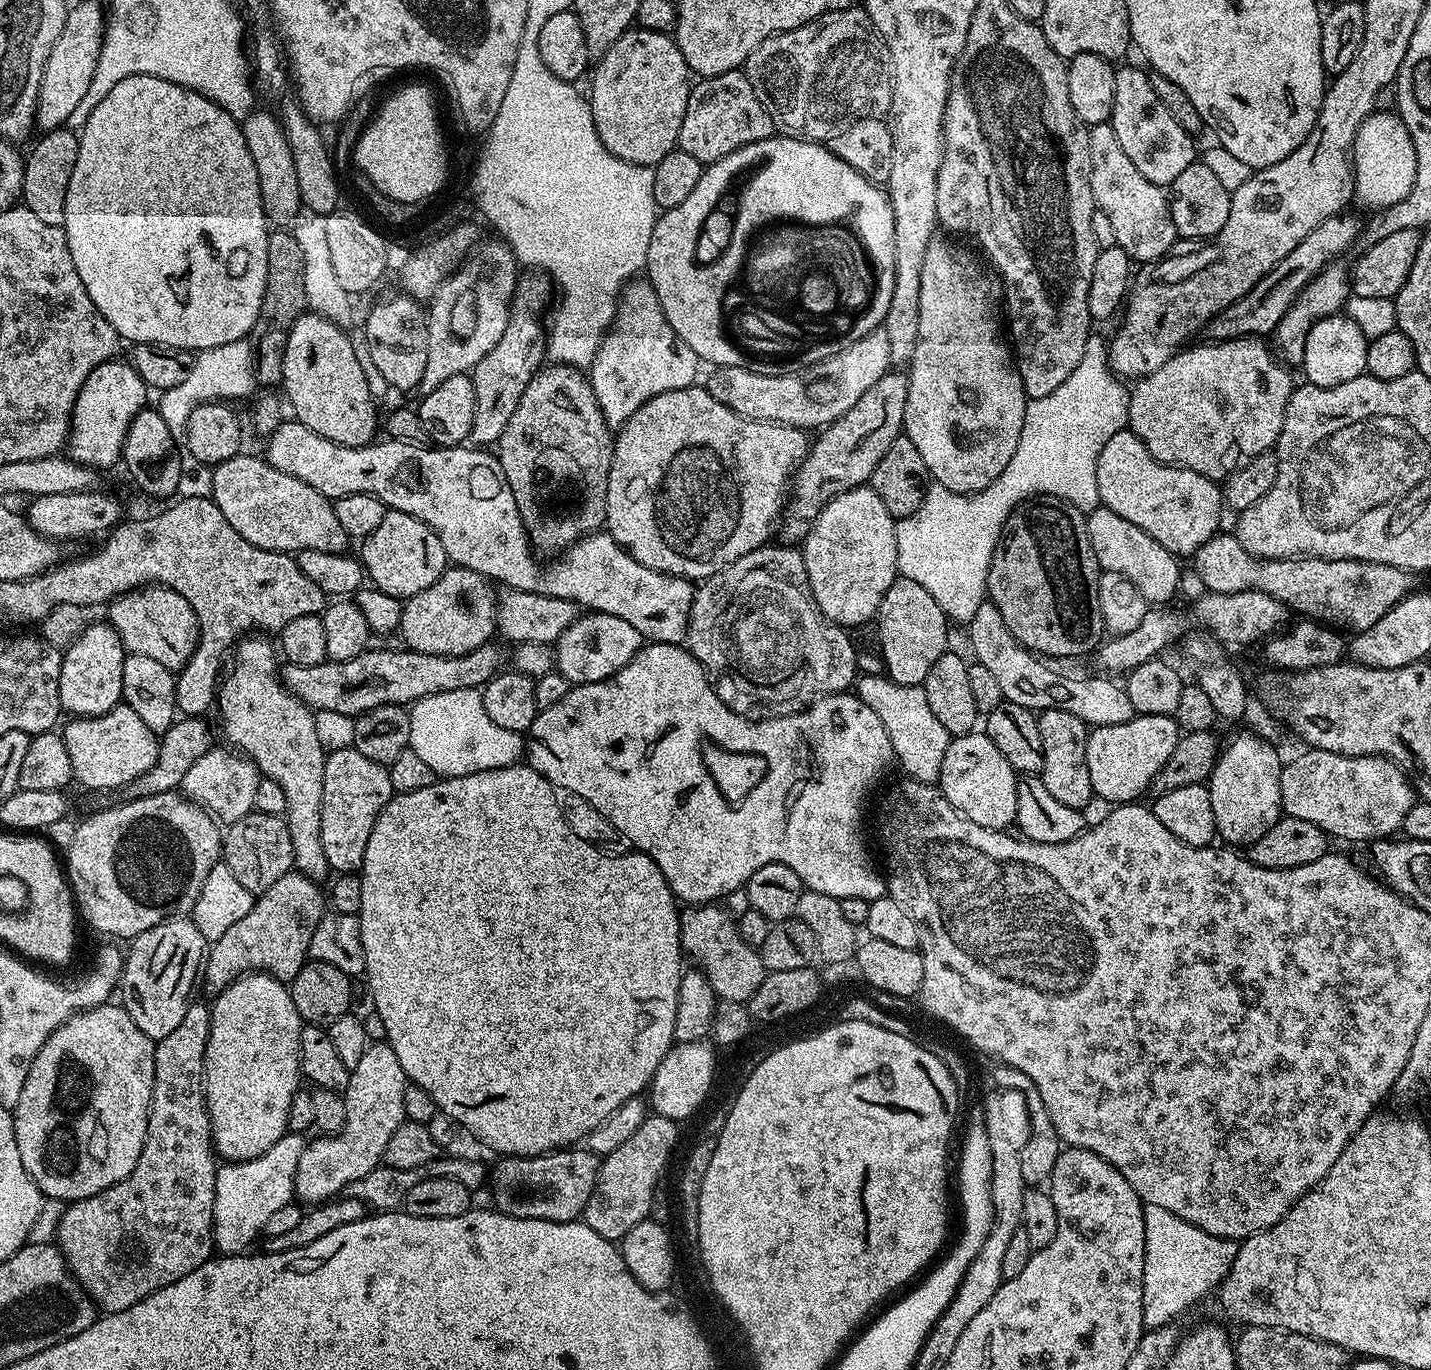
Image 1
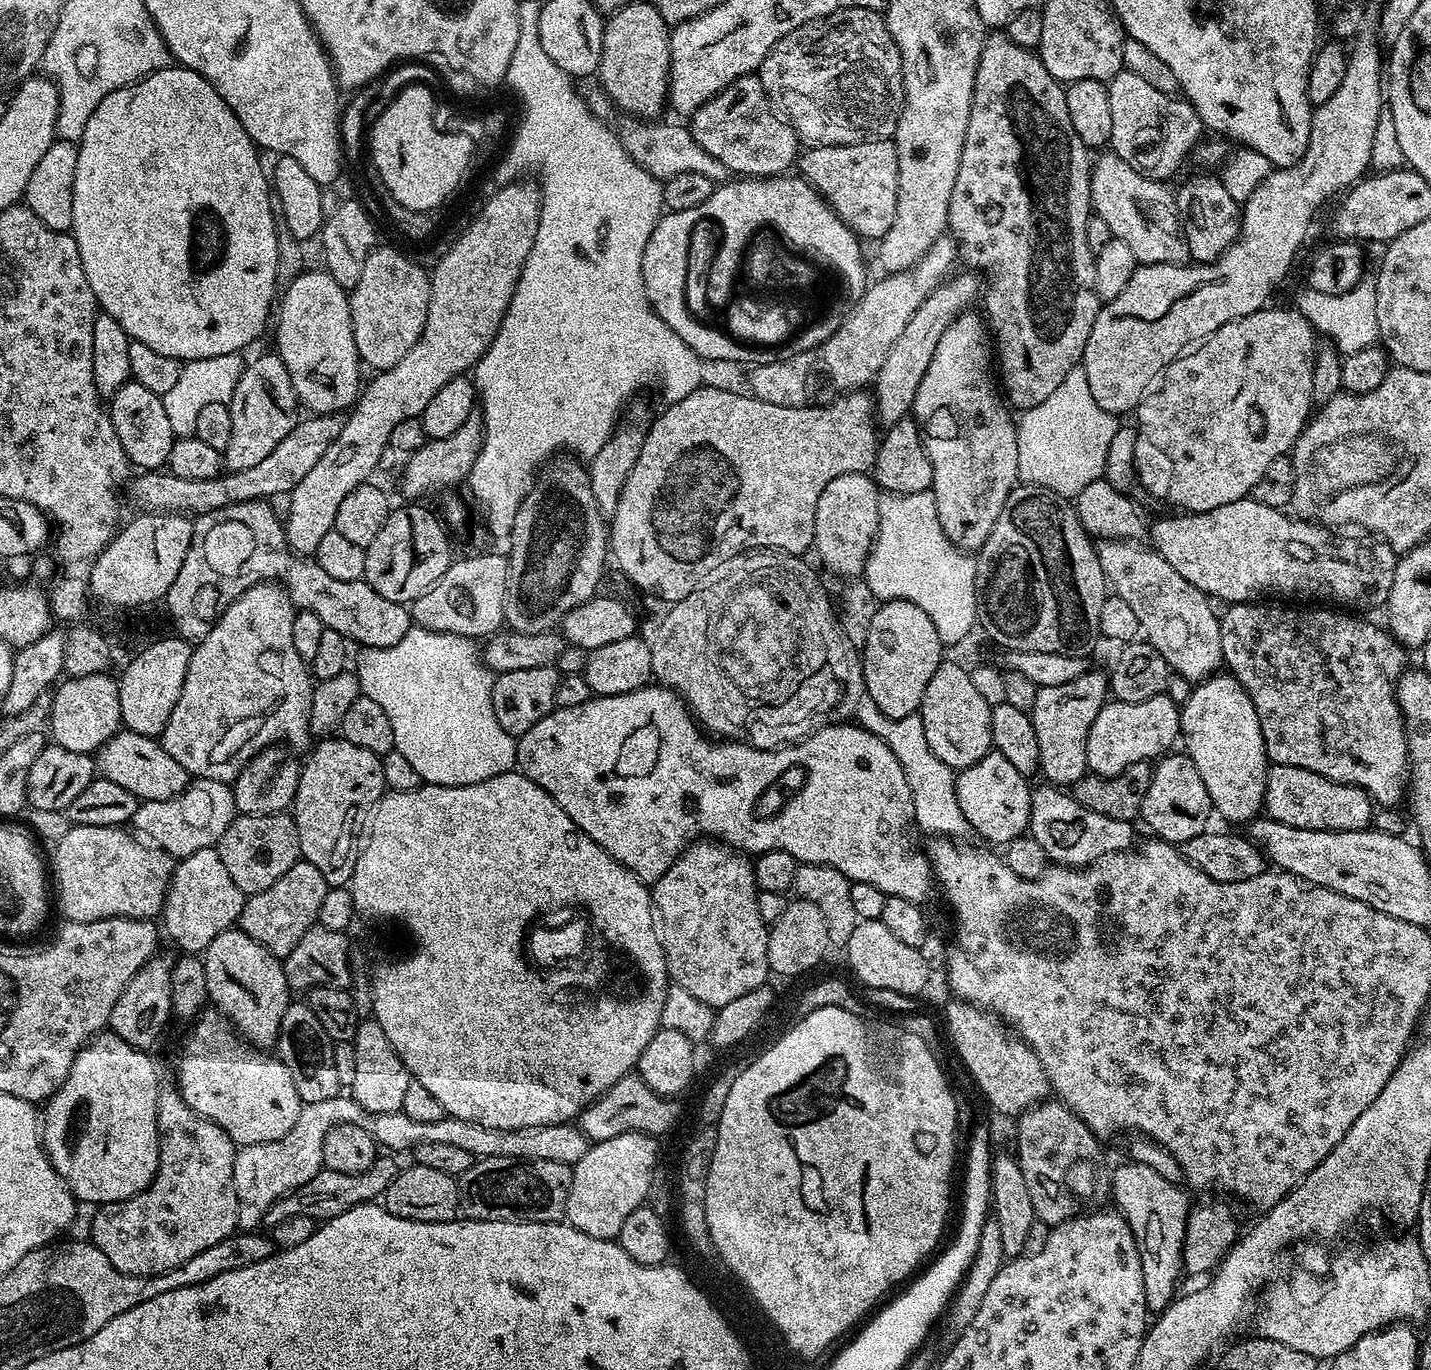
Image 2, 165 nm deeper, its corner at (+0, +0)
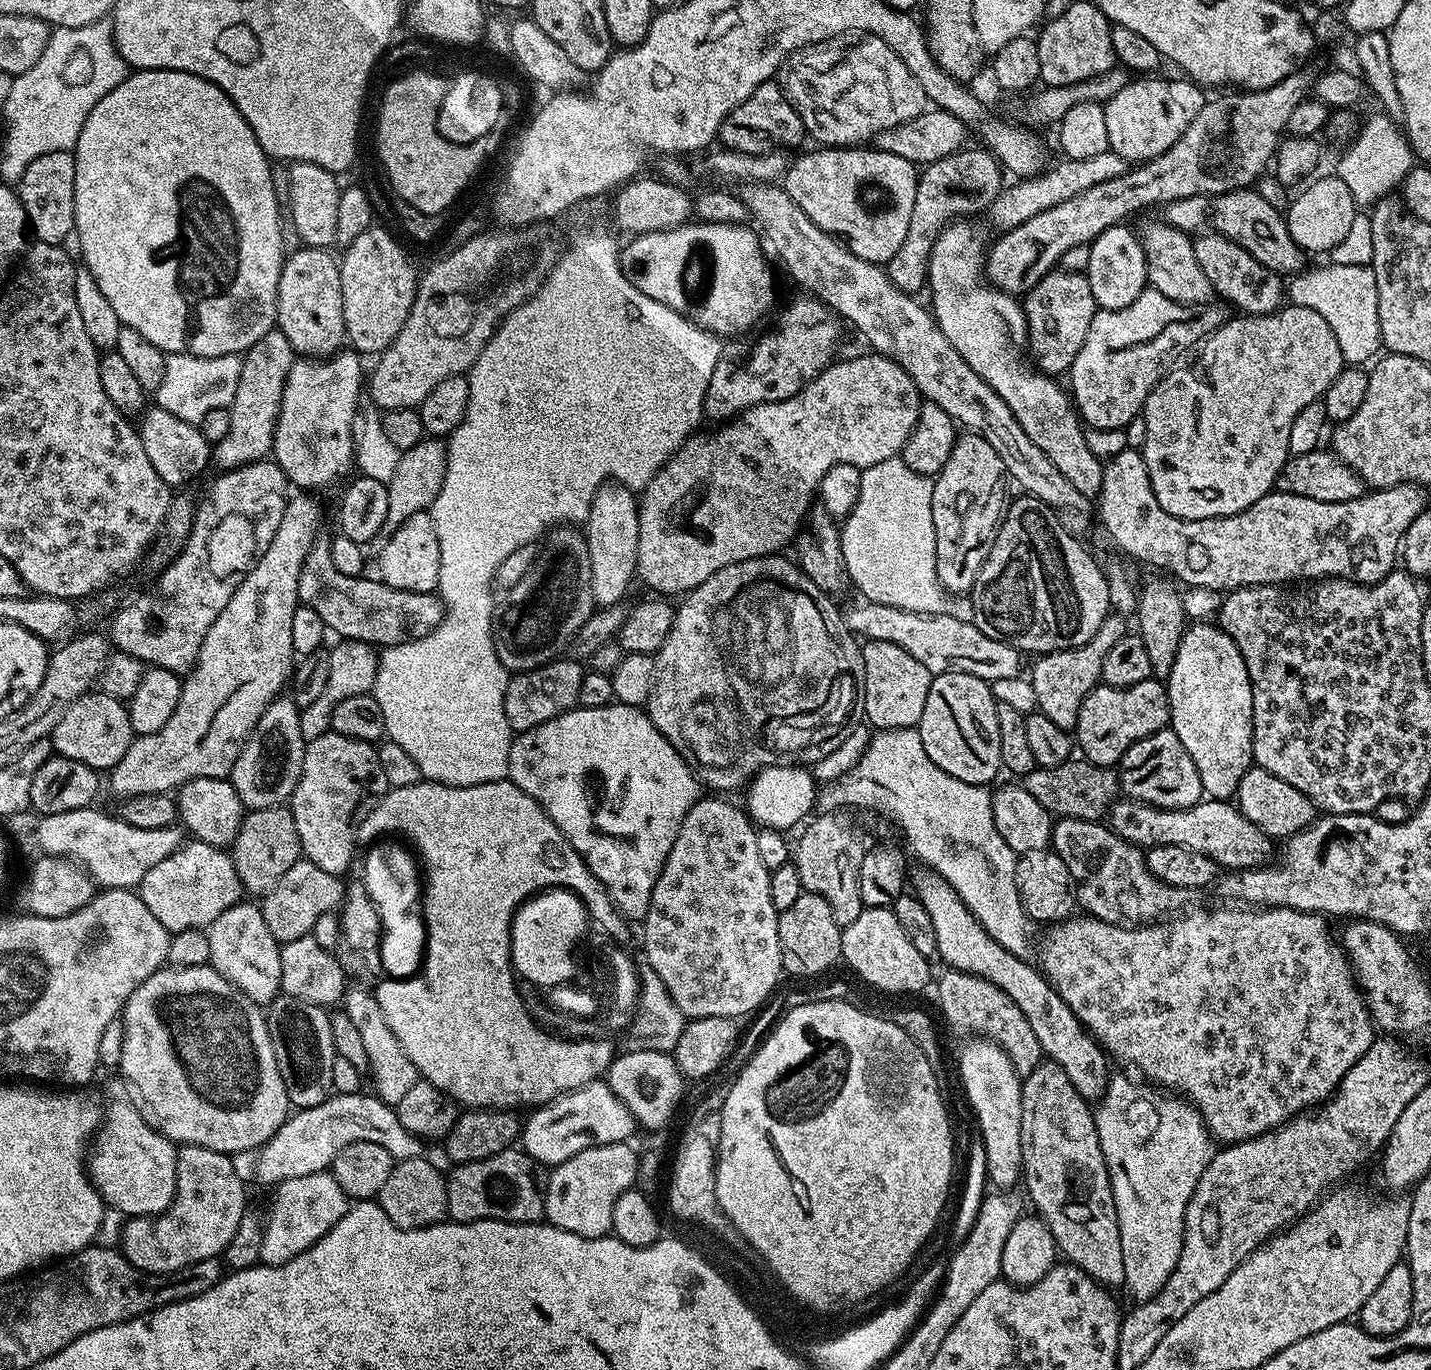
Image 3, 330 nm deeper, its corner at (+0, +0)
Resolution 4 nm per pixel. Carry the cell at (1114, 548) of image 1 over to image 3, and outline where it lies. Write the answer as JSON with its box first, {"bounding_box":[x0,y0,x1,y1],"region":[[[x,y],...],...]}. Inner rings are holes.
{"bounding_box":[926,218,1104,497],"region":[[[957,218],[947,224],[934,242],[928,263],[926,288],[927,291],[932,291],[930,311],[936,317],[936,325],[940,327],[942,334],[946,334],[950,346],[954,346],[954,350],[958,350],[958,354],[968,360],[969,366],[1000,395],[1002,402],[1010,406],[1018,426],[1022,426],[1022,430],[1030,434],[1030,442],[1034,442],[1034,446],[1038,446],[1038,450],[1042,450],[1042,454],[1046,454],[1046,458],[1050,458],[1050,462],[1054,462],[1054,466],[1058,466],[1058,470],[1062,470],[1066,478],[1070,478],[1074,490],[1078,490],[1083,496],[1095,497],[1102,486],[1104,464],[1101,457],[1090,450],[1086,428],[1074,407],[1074,401],[1065,389],[1064,392],[1060,389],[1059,379],[1037,370],[1026,359],[1024,347],[1028,320],[1024,317],[1021,301],[1013,293],[1002,292],[986,282],[985,272],[986,244],[984,246],[984,236],[979,226],[971,224],[968,218]]]}

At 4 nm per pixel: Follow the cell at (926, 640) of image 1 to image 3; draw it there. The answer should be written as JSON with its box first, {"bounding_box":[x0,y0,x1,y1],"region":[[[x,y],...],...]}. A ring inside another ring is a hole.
{"bounding_box":[862,640,932,729],"region":[[[869,640],[862,648],[864,663],[864,714],[863,719],[873,729],[915,728],[922,718],[922,706],[926,706],[926,694],[930,694],[932,672],[918,662],[918,658],[906,654],[898,646],[881,640]]]}

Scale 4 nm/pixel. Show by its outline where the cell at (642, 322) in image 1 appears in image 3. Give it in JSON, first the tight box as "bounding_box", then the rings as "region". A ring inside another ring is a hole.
{"bounding_box":[586,482,640,605],"region":[[[606,482],[594,494],[590,514],[586,521],[586,539],[590,558],[590,586],[592,598],[597,605],[619,604],[625,599],[632,580],[637,579],[638,526],[640,505],[633,489],[623,484]]]}

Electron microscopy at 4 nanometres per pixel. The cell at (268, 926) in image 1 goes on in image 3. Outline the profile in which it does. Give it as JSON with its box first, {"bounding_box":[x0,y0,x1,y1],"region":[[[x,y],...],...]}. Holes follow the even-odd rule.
{"bounding_box":[260,859,346,944],"region":[[[301,859],[278,878],[278,882],[269,892],[264,893],[260,909],[262,918],[266,918],[266,926],[270,926],[270,934],[281,944],[289,944],[298,938],[311,933],[314,922],[322,918],[322,914],[339,909],[344,903],[346,884],[334,874],[326,874],[322,866],[314,866],[314,862]]]}

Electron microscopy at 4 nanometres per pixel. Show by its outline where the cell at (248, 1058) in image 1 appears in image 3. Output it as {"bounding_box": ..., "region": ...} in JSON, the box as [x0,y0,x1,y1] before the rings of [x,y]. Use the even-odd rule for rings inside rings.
{"bounding_box":[208,902,282,1006],"region":[[[241,902],[230,906],[230,910],[222,910],[218,918],[208,925],[208,941],[210,942],[210,963],[222,978],[229,980],[242,994],[261,1006],[271,1005],[281,995],[282,962],[280,961],[281,945],[270,934],[270,926],[266,926],[266,918],[262,918],[260,904]]]}

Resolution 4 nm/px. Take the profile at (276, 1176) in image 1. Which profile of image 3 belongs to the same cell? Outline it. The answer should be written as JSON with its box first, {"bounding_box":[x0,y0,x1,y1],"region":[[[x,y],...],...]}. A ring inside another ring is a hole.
{"bounding_box":[255,1091,425,1186],"region":[[[363,1091],[345,1096],[333,1094],[318,1106],[293,1111],[282,1127],[259,1149],[255,1179],[275,1186],[283,1180],[331,1169],[336,1155],[350,1146],[350,1142],[378,1142],[378,1146],[390,1153],[396,1162],[409,1160],[425,1151],[425,1141],[398,1122],[393,1105],[382,1103],[374,1094],[364,1095]]]}

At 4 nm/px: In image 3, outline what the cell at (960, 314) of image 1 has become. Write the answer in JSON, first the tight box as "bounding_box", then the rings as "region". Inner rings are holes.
{"bounding_box":[932,434,1006,593],"region":[[[975,434],[957,435],[954,450],[950,450],[950,458],[946,458],[946,466],[934,477],[932,486],[932,513],[934,514],[934,534],[936,535],[936,569],[938,582],[945,593],[971,593],[974,582],[978,578],[978,570],[990,554],[990,544],[996,537],[997,527],[1002,519],[1005,507],[1004,480],[1006,473],[1002,458],[998,458],[998,450],[990,446],[990,442]]]}

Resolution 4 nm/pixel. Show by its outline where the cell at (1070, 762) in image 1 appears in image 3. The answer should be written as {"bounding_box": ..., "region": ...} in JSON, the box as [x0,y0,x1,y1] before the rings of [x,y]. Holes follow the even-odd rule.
{"bounding_box":[1030,614,1129,730],"region":[[[1109,614],[1098,626],[1094,638],[1082,646],[1074,646],[1070,650],[1058,650],[1057,652],[1045,652],[1040,660],[1032,668],[1030,679],[1034,686],[1034,698],[1037,709],[1054,726],[1065,730],[1075,729],[1078,722],[1078,710],[1082,710],[1082,702],[1090,690],[1094,690],[1101,683],[1102,662],[1106,654],[1110,654],[1111,648],[1118,643],[1118,638],[1129,635],[1129,621],[1117,614]]]}

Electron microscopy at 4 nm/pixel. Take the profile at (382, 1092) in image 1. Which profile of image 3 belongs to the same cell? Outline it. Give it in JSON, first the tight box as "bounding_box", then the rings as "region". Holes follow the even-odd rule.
{"bounding_box":[342,986,418,1105],"region":[[[352,986],[344,993],[342,1011],[350,1022],[354,1022],[362,1043],[366,1046],[366,1058],[368,1059],[367,1071],[372,1072],[372,1084],[374,1095],[384,1104],[395,1105],[402,1102],[403,1096],[412,1089],[418,1079],[418,1073],[414,1062],[406,1058],[406,1050],[402,1050],[402,1042],[394,1038],[394,1030],[386,1022],[382,1014],[382,1006],[378,1006],[378,998],[375,991],[368,986]]]}

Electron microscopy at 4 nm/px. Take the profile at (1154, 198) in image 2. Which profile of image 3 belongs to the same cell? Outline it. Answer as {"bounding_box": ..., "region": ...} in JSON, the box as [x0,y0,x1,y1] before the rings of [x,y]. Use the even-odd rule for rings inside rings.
{"bounding_box":[1139,218,1214,306],"region":[[[1157,218],[1152,220],[1144,229],[1139,229],[1140,245],[1146,254],[1148,267],[1148,284],[1158,290],[1175,304],[1185,306],[1208,306],[1213,303],[1214,293],[1210,286],[1210,278],[1198,266],[1198,258],[1194,254],[1193,237],[1187,232],[1170,226],[1167,220]]]}

